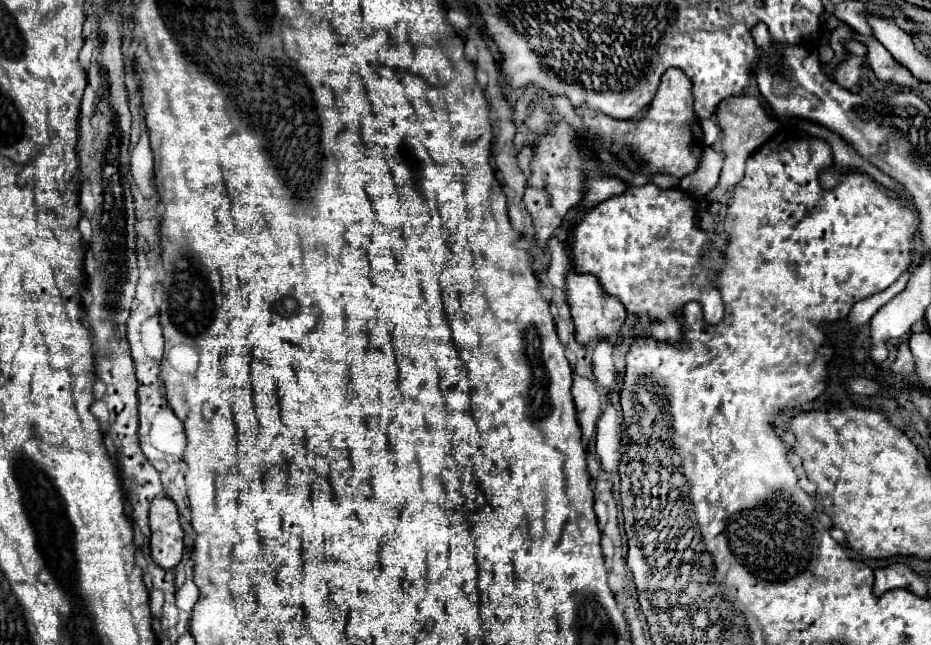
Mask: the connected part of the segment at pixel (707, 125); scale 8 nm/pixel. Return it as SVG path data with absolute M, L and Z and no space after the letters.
M701 120L701 128L703 128L705 142L715 142L721 136L721 130L715 124L715 120Z

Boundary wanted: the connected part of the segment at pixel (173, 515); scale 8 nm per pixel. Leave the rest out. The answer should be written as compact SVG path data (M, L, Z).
M157 496L149 510L151 526L151 556L165 568L173 570L183 556L183 530L179 526L179 512L171 498Z

